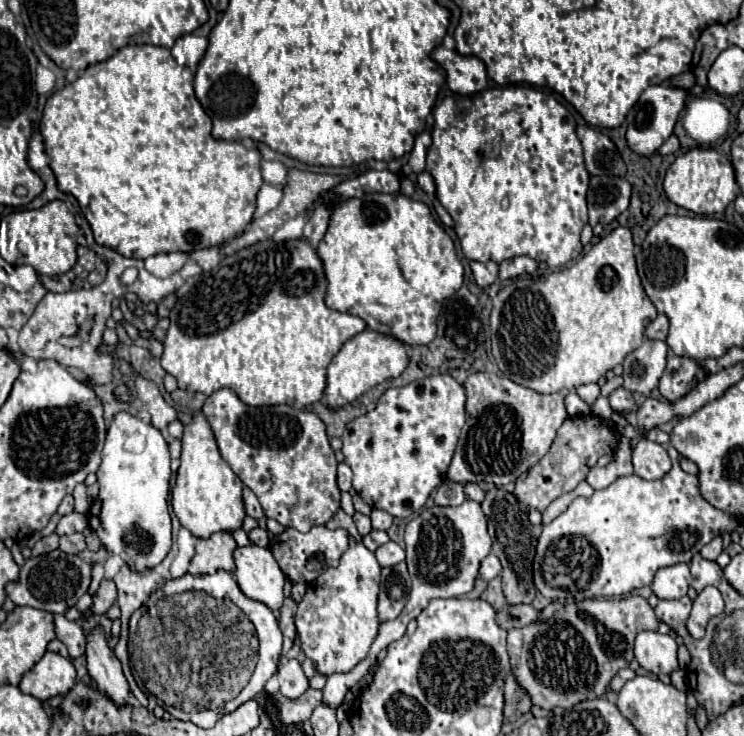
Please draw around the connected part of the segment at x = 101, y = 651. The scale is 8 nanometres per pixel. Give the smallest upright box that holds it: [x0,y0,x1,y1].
[87,628,129,706]

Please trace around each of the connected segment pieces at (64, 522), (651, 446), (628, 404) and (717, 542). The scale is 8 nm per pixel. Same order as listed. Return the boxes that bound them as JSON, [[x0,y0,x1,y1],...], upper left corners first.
[[57,512,87,536],[633,438,671,480],[609,388,637,412],[700,535,723,561]]

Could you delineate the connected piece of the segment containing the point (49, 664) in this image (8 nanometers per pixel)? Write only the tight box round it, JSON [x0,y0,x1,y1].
[19,652,75,700]

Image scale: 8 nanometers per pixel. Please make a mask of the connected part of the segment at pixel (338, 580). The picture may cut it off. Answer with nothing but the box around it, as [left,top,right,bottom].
[295,536,381,676]

